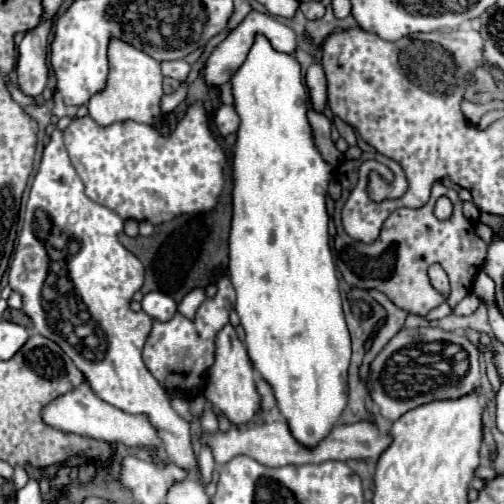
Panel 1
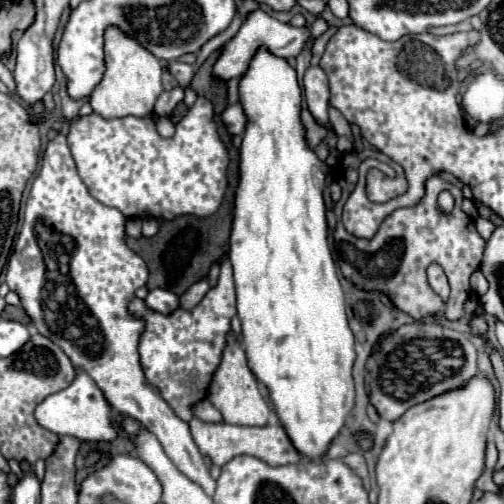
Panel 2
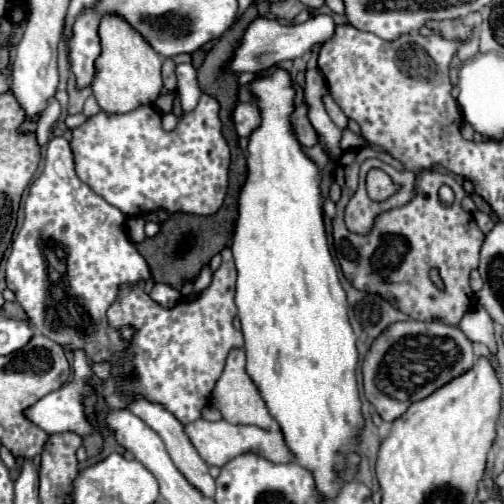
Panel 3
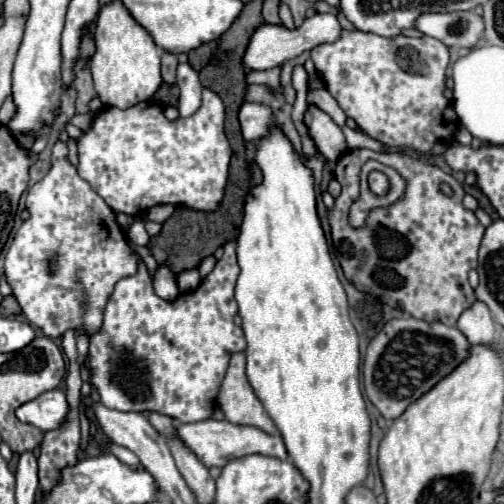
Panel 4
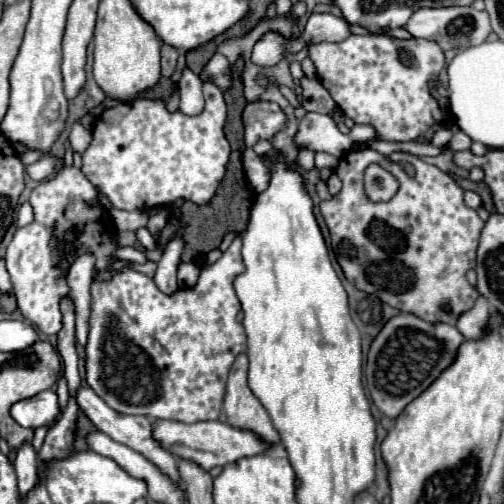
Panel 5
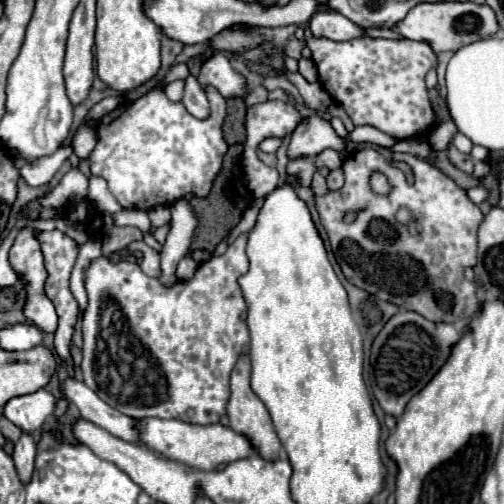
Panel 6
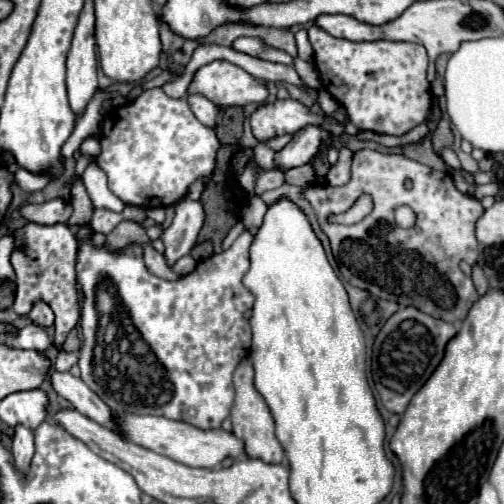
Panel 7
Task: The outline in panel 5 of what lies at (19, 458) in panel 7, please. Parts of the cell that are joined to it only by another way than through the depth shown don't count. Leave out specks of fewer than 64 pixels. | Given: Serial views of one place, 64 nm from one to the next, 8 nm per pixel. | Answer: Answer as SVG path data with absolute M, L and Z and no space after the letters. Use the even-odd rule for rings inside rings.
M24 442L18 450L16 450L16 460L14 460L14 468L16 468L16 476L18 476L18 488L20 494L30 492L36 482L38 482L38 454L34 452L30 442Z

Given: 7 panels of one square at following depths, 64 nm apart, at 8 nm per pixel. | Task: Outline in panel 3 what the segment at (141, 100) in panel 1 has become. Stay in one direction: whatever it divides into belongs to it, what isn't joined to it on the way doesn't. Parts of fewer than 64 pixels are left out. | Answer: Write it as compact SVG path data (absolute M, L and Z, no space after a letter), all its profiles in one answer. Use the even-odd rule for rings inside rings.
M106 14L98 28L102 52L96 58L96 76L92 80L94 96L104 112L130 112L142 104L154 104L162 92L162 56L136 32L122 16Z

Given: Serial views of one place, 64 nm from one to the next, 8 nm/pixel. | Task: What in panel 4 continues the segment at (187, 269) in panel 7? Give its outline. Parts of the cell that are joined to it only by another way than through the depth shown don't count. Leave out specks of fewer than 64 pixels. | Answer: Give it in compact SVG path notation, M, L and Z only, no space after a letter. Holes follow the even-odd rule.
M192 268L192 270L182 270L180 280L178 280L180 292L192 292L192 290L198 288L198 284L200 284L200 272L198 272L196 268Z

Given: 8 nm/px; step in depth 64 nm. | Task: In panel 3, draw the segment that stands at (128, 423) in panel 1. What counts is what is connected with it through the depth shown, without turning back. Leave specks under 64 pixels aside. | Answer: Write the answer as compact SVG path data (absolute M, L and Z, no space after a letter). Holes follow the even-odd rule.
M76 350L74 352L74 360L78 360L78 370L74 370L72 380L68 384L64 384L60 390L54 390L50 394L46 394L36 404L32 404L32 408L28 408L24 412L24 416L30 422L34 422L38 428L42 428L48 434L58 434L58 432L72 430L72 432L78 432L80 436L88 436L94 430L92 424L90 424L90 420L86 420L86 416L84 416L84 404L80 402L82 396L92 394L92 386L88 384L88 376L92 372L90 372L90 364L86 360L86 352L84 350Z

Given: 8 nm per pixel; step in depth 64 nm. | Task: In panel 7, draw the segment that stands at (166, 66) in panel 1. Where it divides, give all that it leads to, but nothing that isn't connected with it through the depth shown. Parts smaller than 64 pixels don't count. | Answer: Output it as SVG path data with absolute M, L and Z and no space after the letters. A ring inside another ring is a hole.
M192 94L192 96L188 96L188 102L190 102L190 108L192 108L194 116L204 126L210 126L210 128L218 126L218 110L216 110L216 106L208 98L204 98L200 94Z

